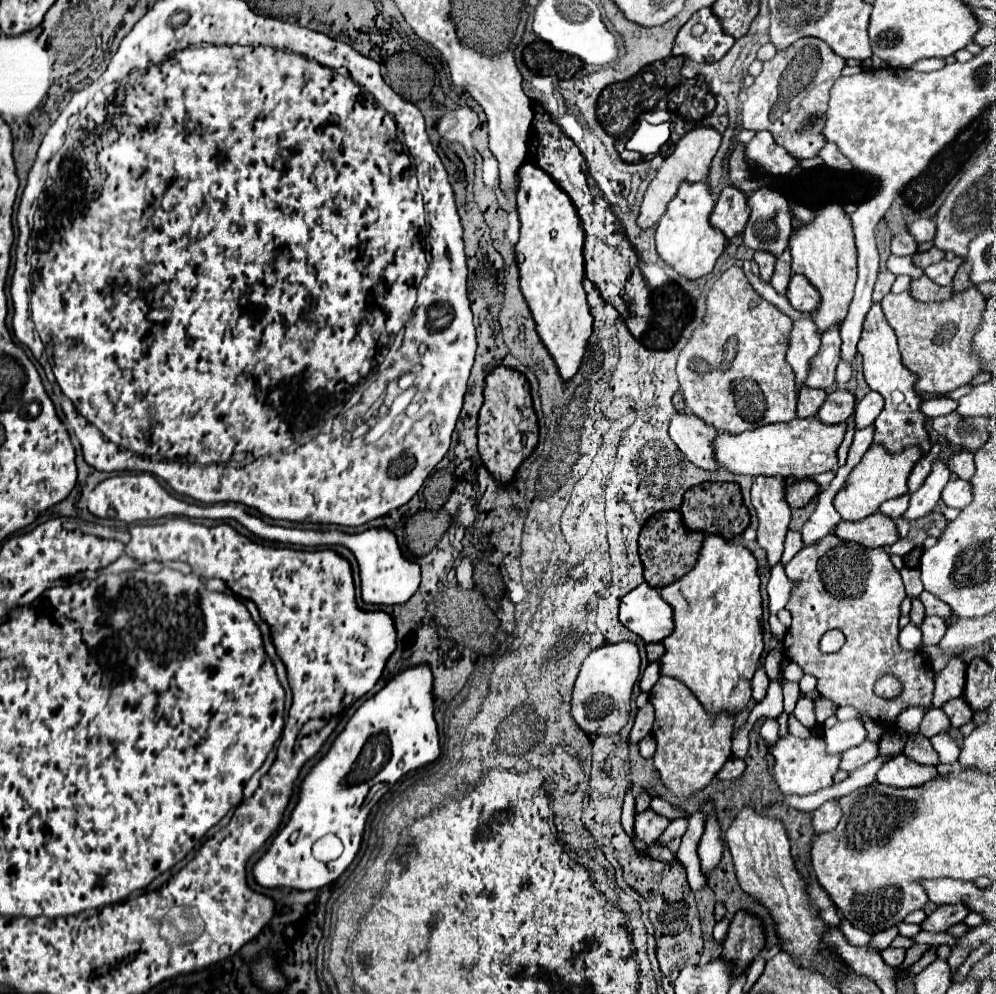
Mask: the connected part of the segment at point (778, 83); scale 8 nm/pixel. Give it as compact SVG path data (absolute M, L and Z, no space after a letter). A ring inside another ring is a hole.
M800 38L792 46L780 50L772 60L764 62L764 70L756 76L754 84L746 88L746 98L742 102L742 128L762 132L768 130L776 144L784 146L794 158L814 158L824 148L824 136L820 130L824 128L824 110L828 108L828 92L832 84L840 78L846 60L832 52L828 44L818 38Z

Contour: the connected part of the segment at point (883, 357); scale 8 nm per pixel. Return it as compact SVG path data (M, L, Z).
M872 304L870 312L864 318L862 336L858 342L858 354L862 354L862 358L864 358L862 366L864 366L866 384L870 386L870 390L876 390L884 398L884 408L874 422L874 428L876 428L874 442L888 446L888 450L892 450L892 452L918 444L926 454L932 444L930 444L928 432L924 430L926 418L920 412L922 398L914 390L916 376L912 372L908 372L904 366L900 366L902 362L900 362L900 352L898 352L898 344L896 344L896 334L888 326L888 320L884 318L878 304Z

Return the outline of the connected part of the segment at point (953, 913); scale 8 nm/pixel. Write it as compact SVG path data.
M954 904L954 906L938 906L922 924L920 928L926 932L946 932L950 926L964 922L968 914L968 908L964 908L962 904Z

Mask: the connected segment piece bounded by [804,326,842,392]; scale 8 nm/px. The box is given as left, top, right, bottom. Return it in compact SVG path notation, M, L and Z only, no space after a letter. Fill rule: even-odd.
M832 326L822 334L822 346L816 358L812 358L812 370L804 380L806 388L820 388L826 392L832 388L836 366L840 362L840 344L840 326Z

